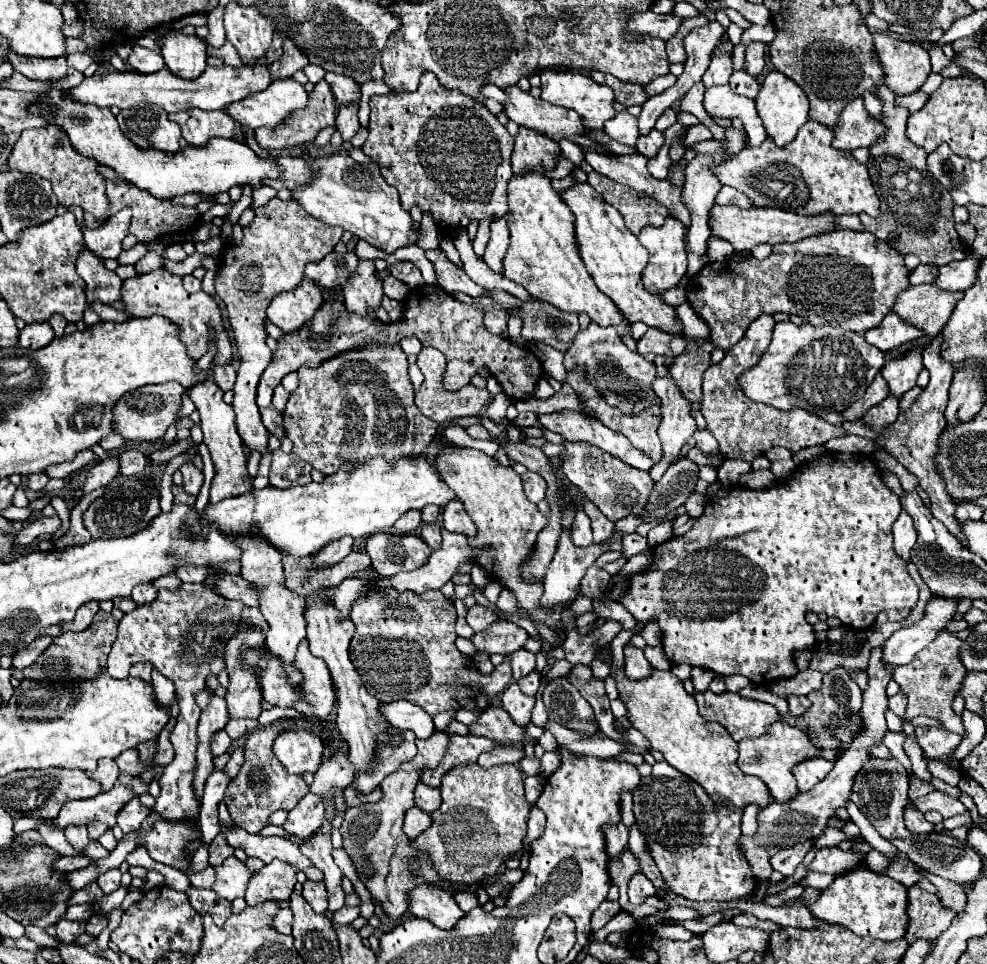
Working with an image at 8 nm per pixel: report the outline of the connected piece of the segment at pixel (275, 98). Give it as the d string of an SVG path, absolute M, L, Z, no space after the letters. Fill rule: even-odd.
M292 78L274 80L266 90L250 94L244 100L238 100L224 108L228 116L236 122L250 128L276 128L280 126L292 112L304 108L308 104L308 92L302 84Z

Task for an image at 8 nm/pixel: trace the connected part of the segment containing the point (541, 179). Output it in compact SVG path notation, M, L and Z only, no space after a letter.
M528 172L514 176L508 184L510 204L510 246L504 256L504 276L518 282L532 298L546 300L564 312L586 312L600 326L614 326L624 334L624 318L616 304L596 290L592 276L584 270L578 250L574 246L574 218L568 204L552 188L550 180L542 174Z

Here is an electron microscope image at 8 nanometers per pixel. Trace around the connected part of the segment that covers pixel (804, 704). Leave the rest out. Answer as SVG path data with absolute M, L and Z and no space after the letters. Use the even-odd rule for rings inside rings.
M790 696L788 698L788 710L792 716L798 716L798 714L804 714L808 710L810 702L806 696Z

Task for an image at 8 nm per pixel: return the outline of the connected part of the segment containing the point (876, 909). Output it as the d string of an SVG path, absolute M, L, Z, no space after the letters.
M860 868L838 876L822 892L820 900L810 908L810 912L818 920L842 924L858 936L872 936L880 940L904 938L908 926L906 888L900 882L888 878L886 874L878 874L870 868Z

